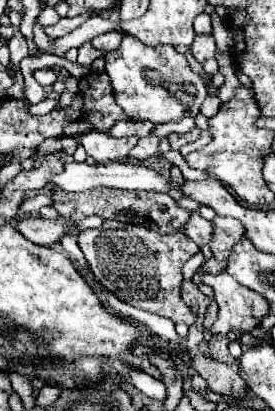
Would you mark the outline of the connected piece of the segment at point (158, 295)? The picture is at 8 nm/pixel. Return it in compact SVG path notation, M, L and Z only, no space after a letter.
M105 220L101 228L79 232L77 242L95 278L119 300L169 318L175 324L195 322L195 314L181 298L181 268L199 250L199 246L183 232L159 234L145 226Z

